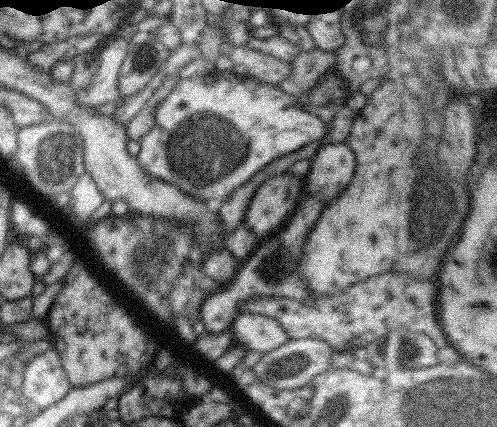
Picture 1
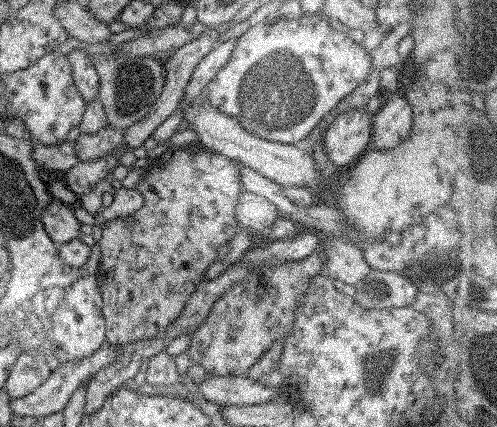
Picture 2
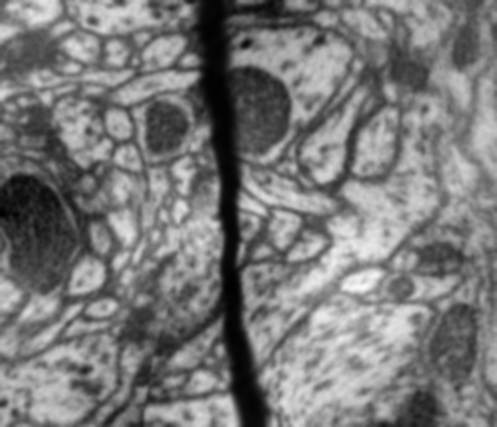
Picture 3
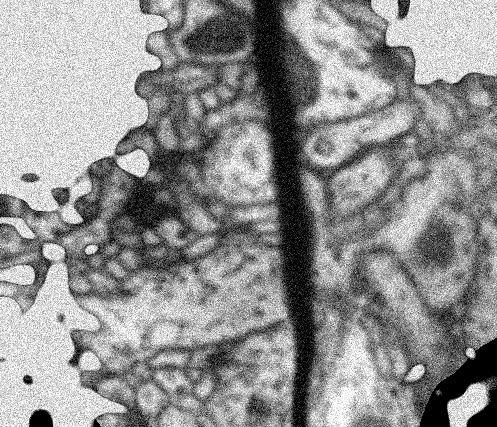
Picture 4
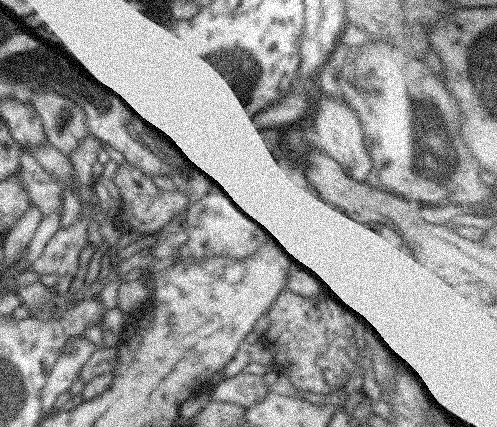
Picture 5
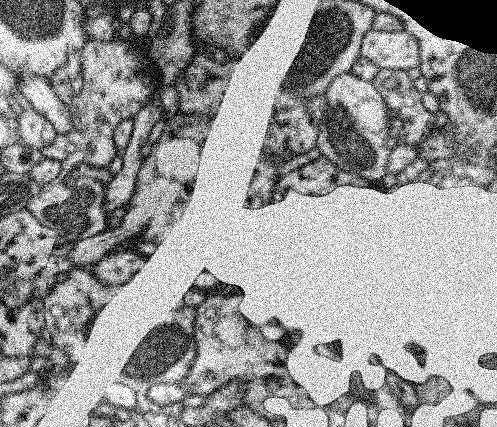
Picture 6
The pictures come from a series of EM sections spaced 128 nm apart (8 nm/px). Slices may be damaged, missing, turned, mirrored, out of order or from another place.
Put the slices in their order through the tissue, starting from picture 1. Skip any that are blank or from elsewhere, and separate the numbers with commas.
1, 2, 3, 4, 5, 6

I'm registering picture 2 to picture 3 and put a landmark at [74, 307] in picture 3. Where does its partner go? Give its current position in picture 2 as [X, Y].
[60, 251]

